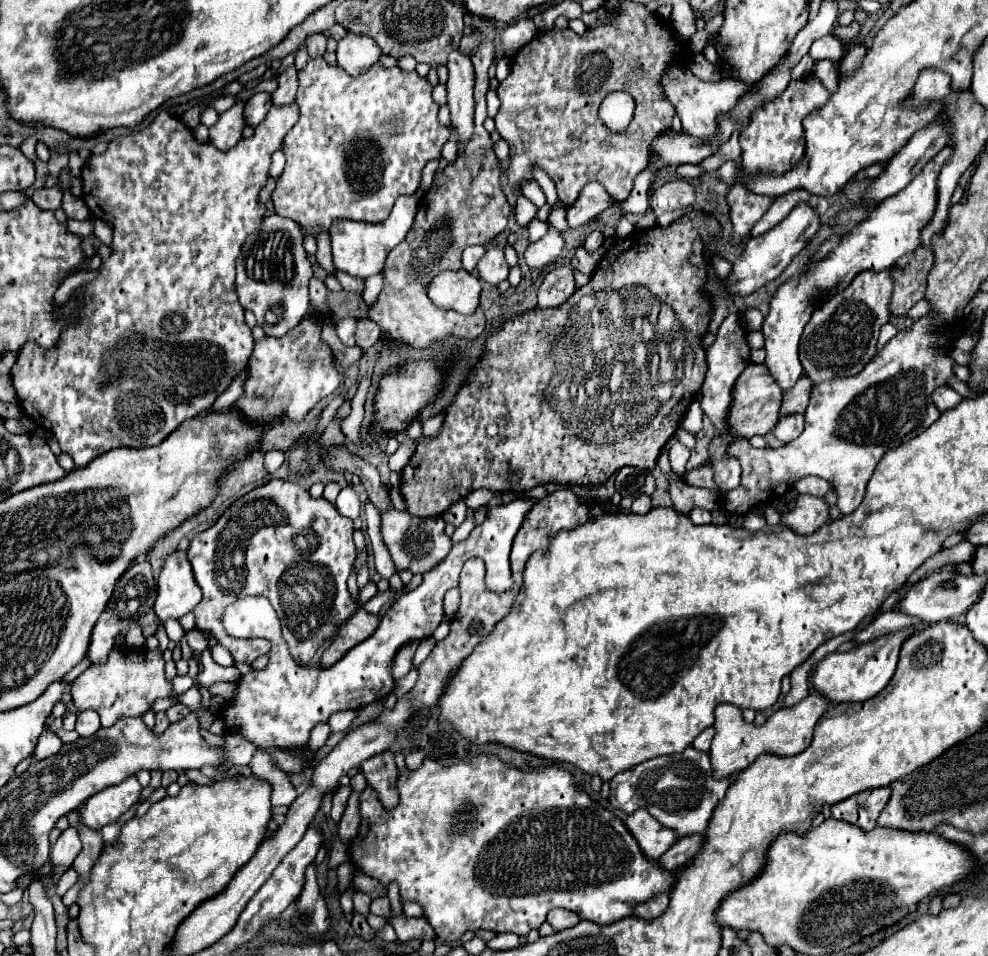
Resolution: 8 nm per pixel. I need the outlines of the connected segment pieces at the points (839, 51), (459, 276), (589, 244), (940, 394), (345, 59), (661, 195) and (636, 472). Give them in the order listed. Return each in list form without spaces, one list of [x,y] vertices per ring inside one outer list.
[[[824,36],[820,40],[816,40],[812,46],[810,46],[810,52],[808,52],[814,60],[820,60],[820,58],[828,58],[828,60],[834,60],[838,62],[842,56],[844,56],[844,48],[842,48],[842,42],[834,36]]]
[[[446,270],[428,284],[428,298],[438,308],[470,316],[480,304],[480,290],[480,280],[474,274],[466,270]]]
[[[590,232],[588,238],[584,240],[584,248],[594,252],[594,250],[598,250],[602,246],[602,242],[604,242],[604,234],[602,232]]]
[[[936,388],[934,390],[934,394],[932,394],[932,400],[934,400],[934,404],[936,404],[936,408],[940,410],[940,412],[944,412],[944,410],[952,410],[952,408],[956,408],[960,402],[962,402],[962,396],[956,392],[956,390],[952,390],[952,388]]]
[[[346,32],[346,36],[338,42],[336,54],[338,54],[338,64],[350,76],[358,76],[380,60],[382,50],[380,46],[376,46],[376,42],[372,42],[372,38]]]
[[[674,178],[652,192],[652,210],[656,216],[662,216],[664,212],[674,212],[680,208],[692,206],[696,200],[694,186],[682,178]]]
[[[626,466],[616,474],[616,490],[620,492],[620,496],[630,496],[636,500],[642,494],[652,496],[656,490],[656,482],[652,472]]]

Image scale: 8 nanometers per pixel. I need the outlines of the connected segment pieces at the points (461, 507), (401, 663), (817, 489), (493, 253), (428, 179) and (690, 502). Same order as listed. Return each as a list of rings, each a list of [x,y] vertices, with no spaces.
[[[460,500],[460,502],[452,504],[450,510],[446,510],[442,518],[444,518],[448,524],[452,524],[452,526],[460,526],[460,524],[464,522],[464,518],[466,518],[466,510],[468,510],[466,504]]]
[[[410,642],[410,644],[406,644],[398,654],[396,654],[396,660],[394,660],[394,680],[400,680],[400,678],[404,678],[408,672],[410,672],[410,668],[412,668],[412,658],[414,658],[414,652],[416,652],[416,648],[418,648],[418,644],[420,642]]]
[[[806,476],[802,478],[800,482],[794,484],[794,488],[800,492],[800,494],[812,494],[812,496],[820,496],[824,498],[828,494],[828,488],[830,484],[822,478],[816,478],[816,476]]]
[[[490,242],[486,248],[486,254],[478,262],[476,270],[484,282],[490,282],[494,286],[500,284],[502,280],[506,280],[508,278],[508,264],[504,260],[504,244]]]
[[[432,160],[422,170],[421,185],[419,190],[422,190],[423,197],[424,194],[427,192],[428,188],[430,188],[430,186],[432,185],[434,173],[438,168],[438,165],[439,165],[438,160]]]
[[[668,446],[662,450],[662,454],[658,458],[658,468],[666,476],[674,508],[680,514],[688,514],[688,510],[692,510],[692,508],[706,508],[706,510],[712,512],[712,510],[718,510],[722,506],[722,498],[720,498],[718,492],[706,490],[706,488],[688,486],[680,476],[676,476],[672,472],[670,462],[668,462]]]

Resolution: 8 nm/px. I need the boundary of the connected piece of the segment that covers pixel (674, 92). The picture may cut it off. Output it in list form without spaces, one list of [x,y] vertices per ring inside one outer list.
[[[676,66],[676,70],[668,70],[668,74],[664,74],[664,82],[662,82],[662,88],[668,96],[668,100],[676,106],[676,112],[682,120],[682,128],[692,134],[692,136],[698,136],[698,138],[704,138],[704,140],[712,140],[718,136],[720,132],[720,126],[718,126],[718,118],[732,112],[734,106],[748,94],[754,90],[752,84],[744,84],[740,80],[734,80],[734,78],[724,78],[722,82],[704,82],[704,80],[698,80],[690,68],[686,66]]]

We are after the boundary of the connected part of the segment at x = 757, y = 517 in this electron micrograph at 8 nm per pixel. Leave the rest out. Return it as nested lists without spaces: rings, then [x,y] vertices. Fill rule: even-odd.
[[[748,512],[746,516],[744,516],[744,524],[742,524],[744,528],[748,528],[748,530],[760,530],[760,528],[764,528],[766,526],[766,520],[764,520],[764,516],[762,514],[756,514],[756,512]]]

